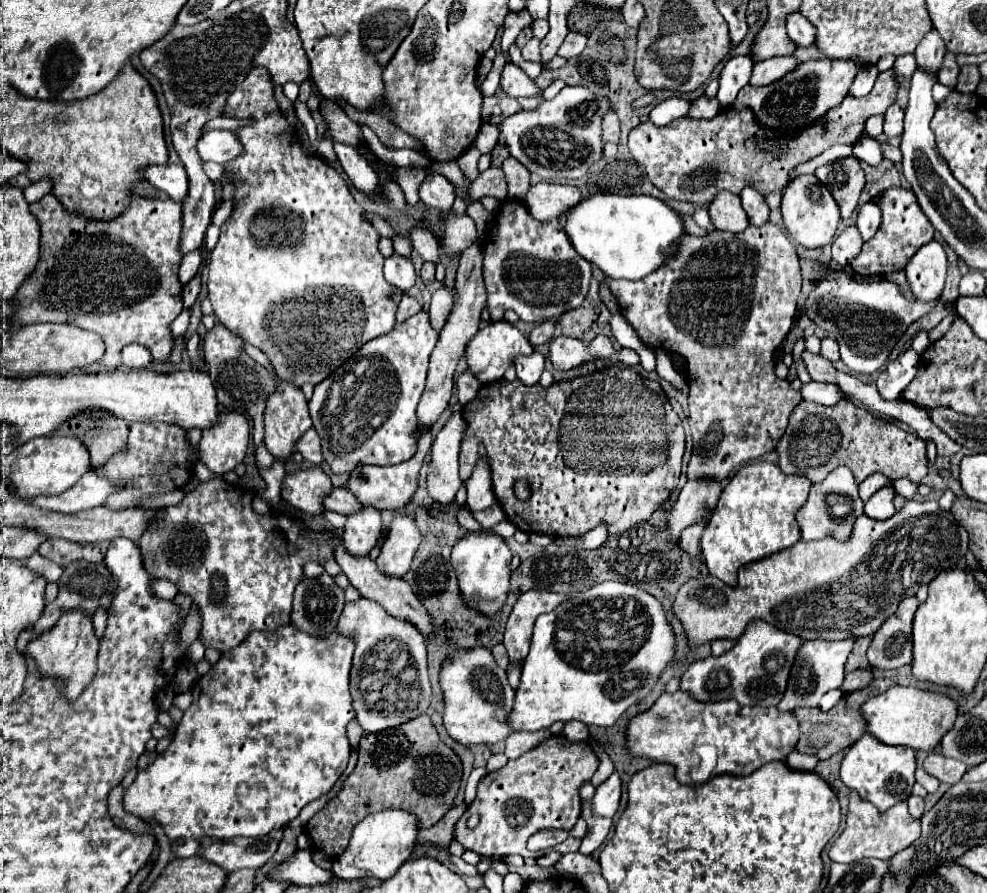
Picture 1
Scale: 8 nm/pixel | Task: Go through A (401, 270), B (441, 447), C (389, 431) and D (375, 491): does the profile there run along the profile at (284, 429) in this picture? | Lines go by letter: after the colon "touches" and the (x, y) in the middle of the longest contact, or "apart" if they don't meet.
A: apart
B: apart
C: touches (309, 414)
D: apart

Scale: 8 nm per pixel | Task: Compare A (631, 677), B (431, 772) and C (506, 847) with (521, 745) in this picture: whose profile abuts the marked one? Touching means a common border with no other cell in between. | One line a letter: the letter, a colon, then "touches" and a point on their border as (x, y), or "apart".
A: touches (530, 731)
B: apart
C: touches (531, 748)

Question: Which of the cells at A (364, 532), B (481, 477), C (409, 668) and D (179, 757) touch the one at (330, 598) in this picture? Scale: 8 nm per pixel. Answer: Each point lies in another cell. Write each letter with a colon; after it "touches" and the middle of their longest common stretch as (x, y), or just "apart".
A: apart
B: apart
C: touches (339, 616)
D: touches (310, 634)

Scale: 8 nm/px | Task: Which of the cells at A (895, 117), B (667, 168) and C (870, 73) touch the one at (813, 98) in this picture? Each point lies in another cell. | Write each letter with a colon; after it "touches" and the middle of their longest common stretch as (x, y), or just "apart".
A: apart
B: touches (789, 130)
C: touches (853, 79)

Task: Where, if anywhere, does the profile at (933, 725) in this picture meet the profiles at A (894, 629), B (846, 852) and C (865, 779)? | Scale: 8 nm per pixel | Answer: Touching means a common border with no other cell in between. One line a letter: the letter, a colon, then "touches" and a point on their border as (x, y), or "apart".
A: apart
B: apart
C: touches (888, 743)

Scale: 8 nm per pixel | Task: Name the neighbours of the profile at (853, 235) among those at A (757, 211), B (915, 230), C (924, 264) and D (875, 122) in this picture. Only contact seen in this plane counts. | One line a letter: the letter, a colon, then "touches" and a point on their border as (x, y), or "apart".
A: apart
B: touches (858, 253)
C: apart
D: apart

